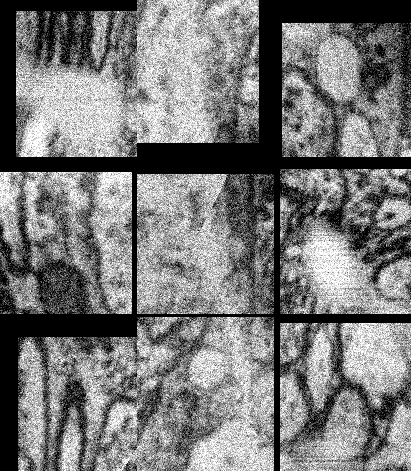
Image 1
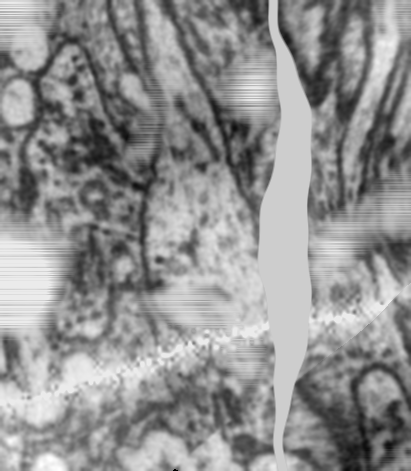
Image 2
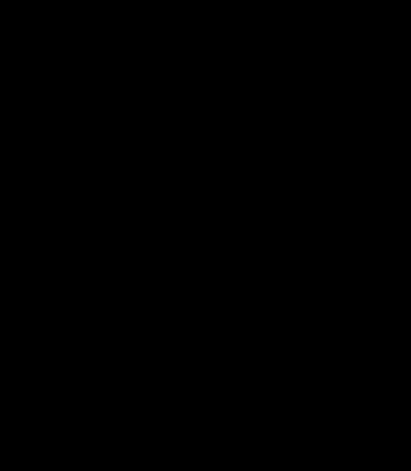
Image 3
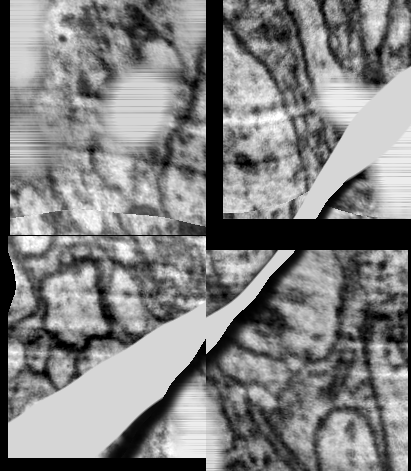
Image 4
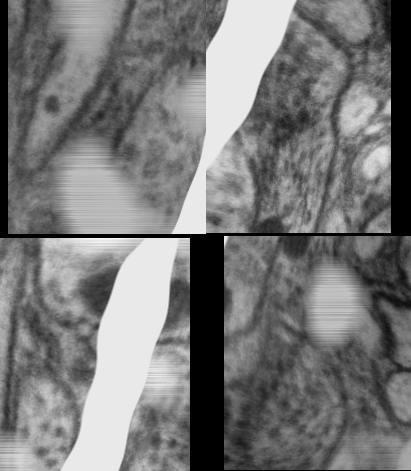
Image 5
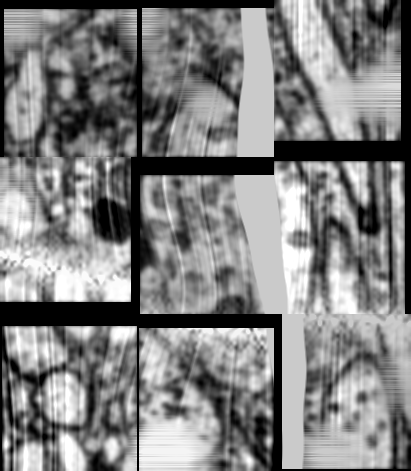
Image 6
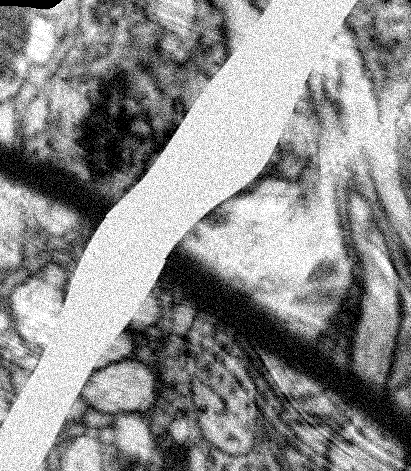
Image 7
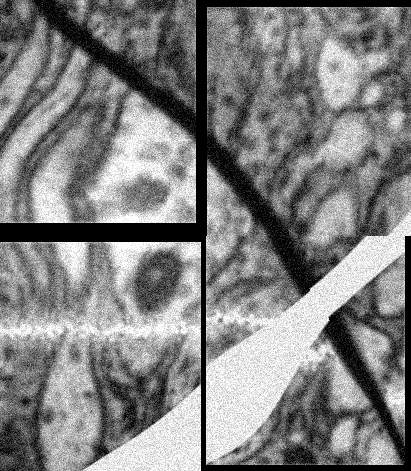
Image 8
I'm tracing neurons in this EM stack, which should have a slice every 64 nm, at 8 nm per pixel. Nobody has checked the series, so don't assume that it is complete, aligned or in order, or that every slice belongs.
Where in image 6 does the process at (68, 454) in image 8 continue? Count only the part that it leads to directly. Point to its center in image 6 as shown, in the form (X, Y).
(359, 428)

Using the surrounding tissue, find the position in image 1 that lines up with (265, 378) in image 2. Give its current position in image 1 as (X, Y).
(145, 340)

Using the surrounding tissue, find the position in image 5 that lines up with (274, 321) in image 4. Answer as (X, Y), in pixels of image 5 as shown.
(103, 289)

